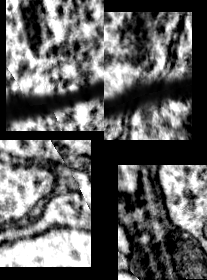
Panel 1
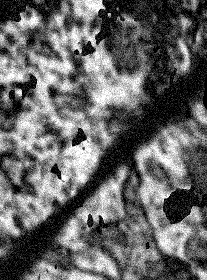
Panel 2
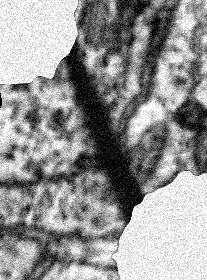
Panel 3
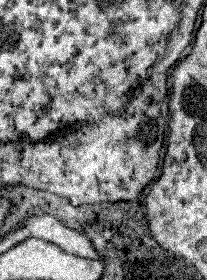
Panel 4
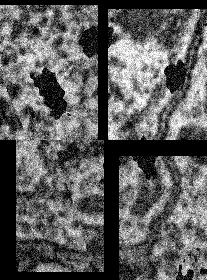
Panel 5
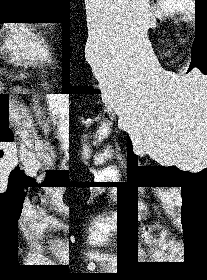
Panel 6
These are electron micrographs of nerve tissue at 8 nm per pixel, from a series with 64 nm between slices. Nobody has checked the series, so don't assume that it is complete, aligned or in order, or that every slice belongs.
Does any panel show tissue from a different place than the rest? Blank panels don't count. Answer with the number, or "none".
6

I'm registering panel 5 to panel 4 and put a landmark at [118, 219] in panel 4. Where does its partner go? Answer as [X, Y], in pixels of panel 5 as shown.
[128, 266]

